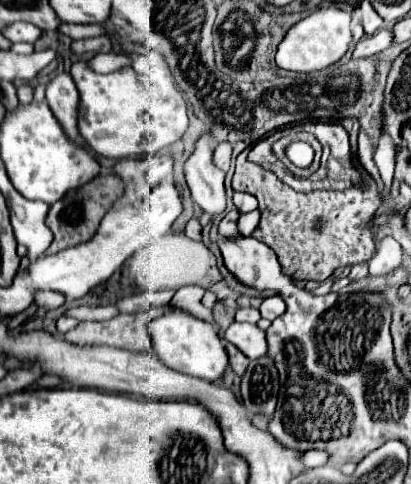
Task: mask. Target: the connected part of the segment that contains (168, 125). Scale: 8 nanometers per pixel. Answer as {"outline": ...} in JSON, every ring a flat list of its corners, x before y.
{"outline":[[77,62,71,68,71,76,81,94,79,132,99,156,153,156,161,148,177,142,187,132,189,118,185,112,185,100,177,90,171,74,169,86,167,80,155,80,151,84,141,80,133,68,121,68,111,74,97,74,89,70,87,62]]}

